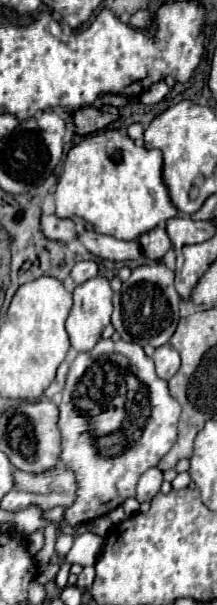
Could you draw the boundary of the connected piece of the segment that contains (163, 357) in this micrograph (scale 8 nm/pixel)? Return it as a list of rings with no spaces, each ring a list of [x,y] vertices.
[[[160,345],[152,359],[156,363],[156,375],[164,381],[172,379],[172,375],[180,369],[180,355],[176,355],[176,351],[170,345]]]

